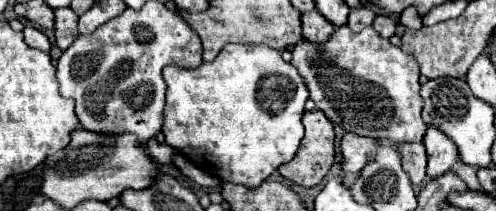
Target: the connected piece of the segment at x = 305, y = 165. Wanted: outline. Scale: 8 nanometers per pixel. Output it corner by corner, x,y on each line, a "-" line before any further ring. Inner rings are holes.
319,110
305,112
303,126
305,138
299,152
291,162
279,166
279,174
285,180
311,188
327,176
335,162
335,132
327,116

